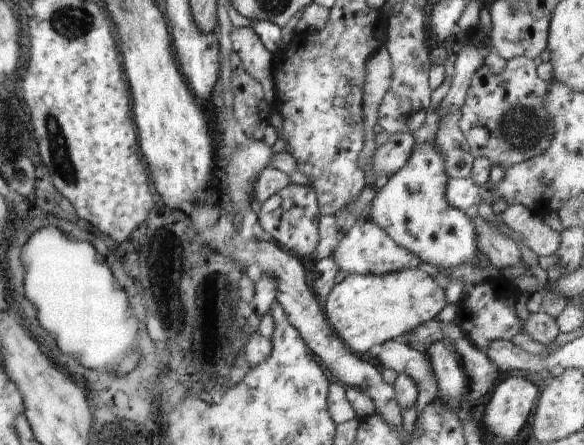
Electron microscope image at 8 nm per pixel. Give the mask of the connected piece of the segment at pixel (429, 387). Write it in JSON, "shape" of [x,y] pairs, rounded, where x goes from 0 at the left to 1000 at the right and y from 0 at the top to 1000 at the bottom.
{"shape":[[[678,760],[654,775],[646,804],[658,827],[697,840],[709,856],[714,872],[712,926],[719,939],[726,915],[750,897],[748,854],[729,796]]]}

